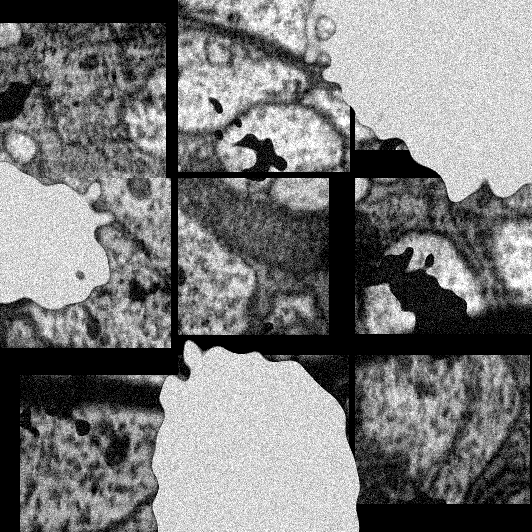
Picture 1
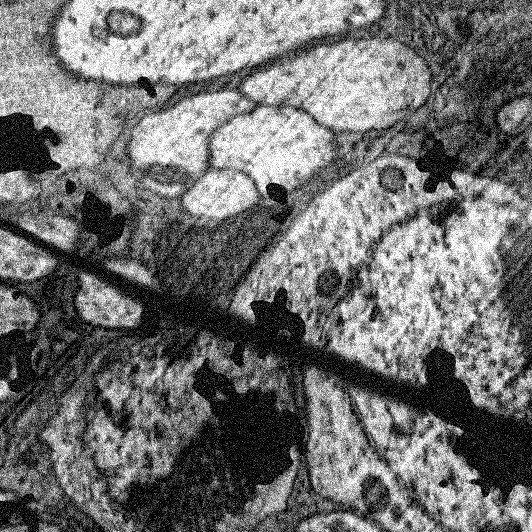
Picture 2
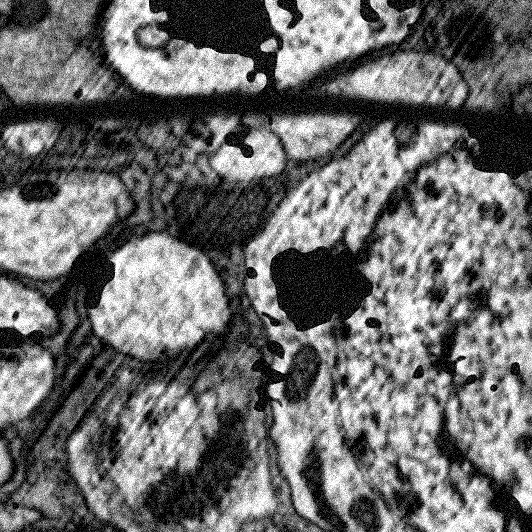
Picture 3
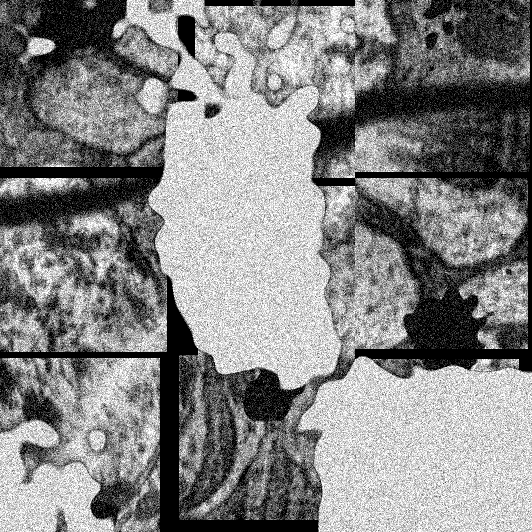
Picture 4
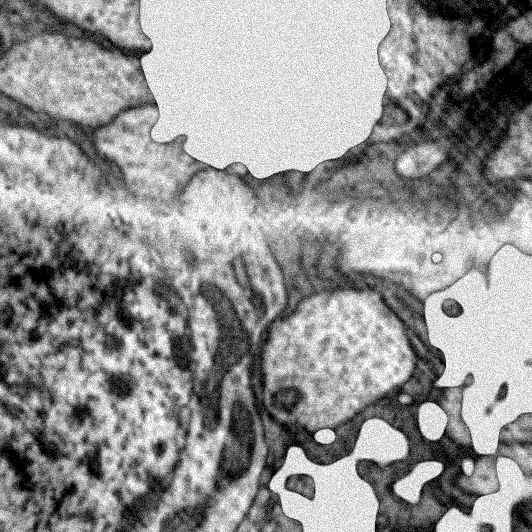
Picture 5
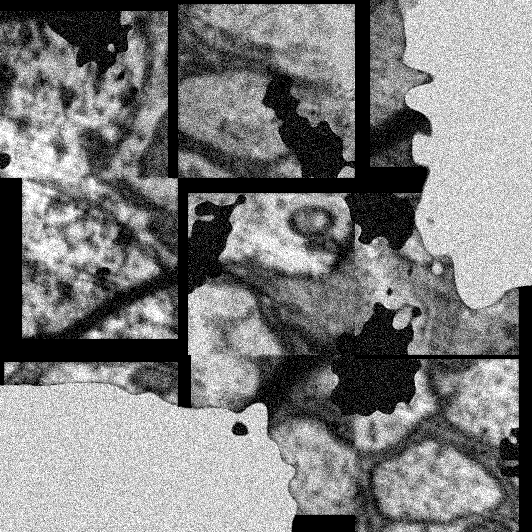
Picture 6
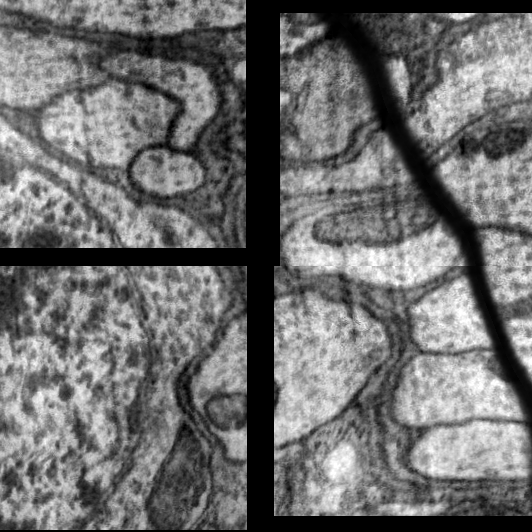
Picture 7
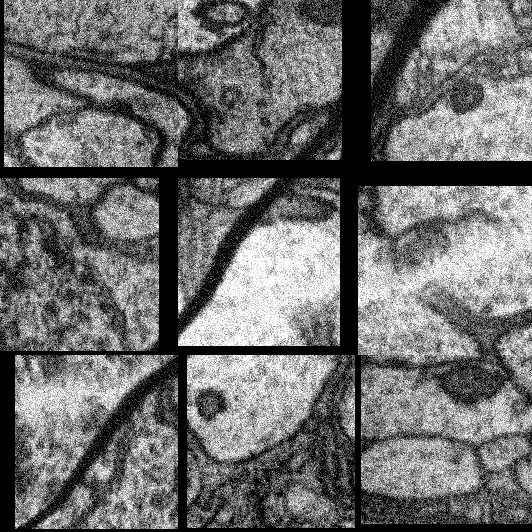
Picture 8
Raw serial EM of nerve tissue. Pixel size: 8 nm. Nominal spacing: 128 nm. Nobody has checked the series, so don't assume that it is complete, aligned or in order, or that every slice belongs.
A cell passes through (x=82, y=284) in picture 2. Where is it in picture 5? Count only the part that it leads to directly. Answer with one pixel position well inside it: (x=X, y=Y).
(x=342, y=349)

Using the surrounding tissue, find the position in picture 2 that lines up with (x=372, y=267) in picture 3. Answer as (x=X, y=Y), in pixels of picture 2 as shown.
(x=363, y=308)

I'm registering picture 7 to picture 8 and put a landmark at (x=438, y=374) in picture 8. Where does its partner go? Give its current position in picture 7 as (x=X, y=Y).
(x=461, y=363)

